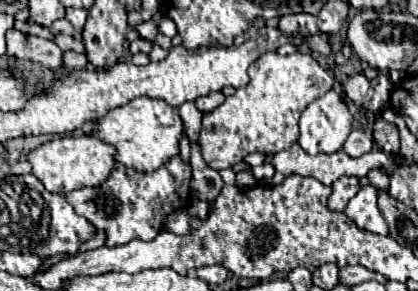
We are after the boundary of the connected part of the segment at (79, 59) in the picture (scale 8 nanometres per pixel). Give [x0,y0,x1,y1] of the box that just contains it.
[64,52,88,68]

